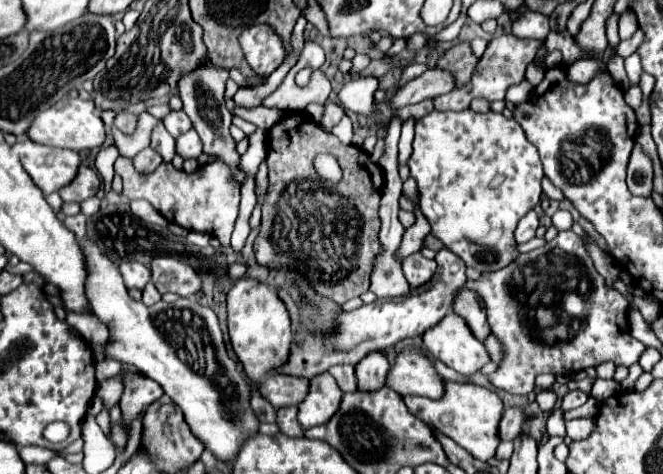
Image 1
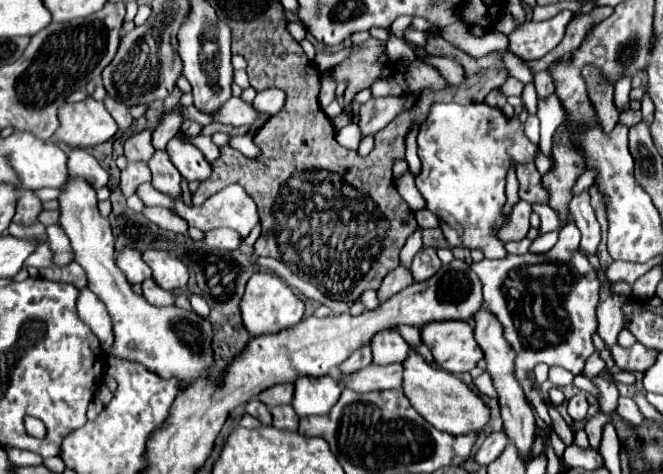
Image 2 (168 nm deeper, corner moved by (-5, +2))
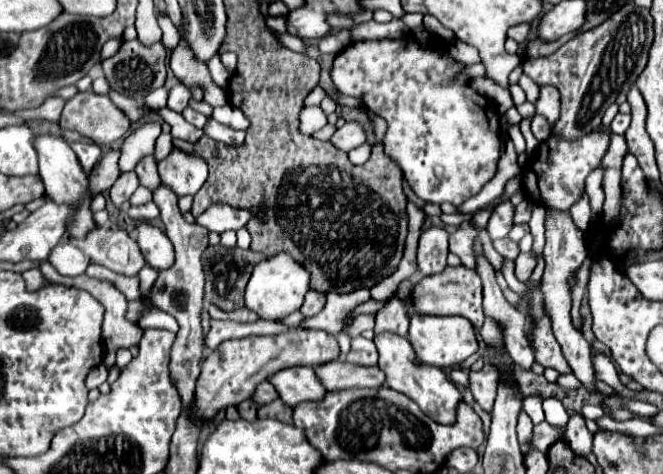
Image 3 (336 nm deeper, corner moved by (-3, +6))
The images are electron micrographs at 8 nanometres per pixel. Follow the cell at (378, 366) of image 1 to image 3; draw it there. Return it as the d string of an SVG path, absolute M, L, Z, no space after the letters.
M392 297L384 309L380 309L376 313L376 327L374 327L374 335L380 333L398 333L398 335L406 335L408 333L408 309L410 309L410 301L402 303L396 297Z

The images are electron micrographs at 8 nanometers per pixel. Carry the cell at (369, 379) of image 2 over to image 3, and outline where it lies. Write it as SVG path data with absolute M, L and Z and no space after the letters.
M334 359L332 363L318 367L316 373L328 391L354 387L382 387L386 383L386 377L378 365L362 367L340 359Z

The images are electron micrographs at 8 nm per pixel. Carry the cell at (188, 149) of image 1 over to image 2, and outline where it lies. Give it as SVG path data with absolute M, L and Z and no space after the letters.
M172 139L166 147L168 157L172 157L172 163L180 171L180 175L190 183L190 181L206 181L212 173L212 165L206 161L202 151L190 143L184 143L180 139Z

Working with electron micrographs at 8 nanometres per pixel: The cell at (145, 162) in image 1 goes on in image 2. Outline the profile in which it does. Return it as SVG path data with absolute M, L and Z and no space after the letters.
M128 163L128 167L120 173L120 191L124 197L130 197L136 193L138 185L148 183L150 181L150 173L148 173L148 165L146 163Z

